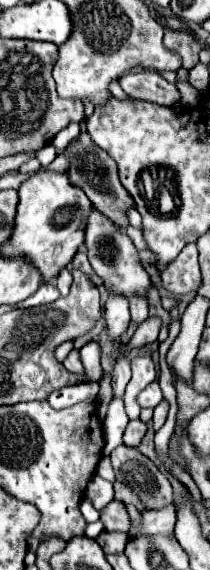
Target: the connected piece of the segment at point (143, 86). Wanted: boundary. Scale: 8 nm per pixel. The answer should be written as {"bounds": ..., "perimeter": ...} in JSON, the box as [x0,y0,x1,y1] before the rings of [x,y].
{"bounds":[120,71,182,107],"perimeter":[[[156,71],[128,73],[120,79],[120,85],[126,91],[126,95],[130,95],[132,99],[138,99],[138,101],[150,101],[156,105],[172,107],[172,105],[180,103],[180,99],[182,99],[176,85],[168,83]]]}

